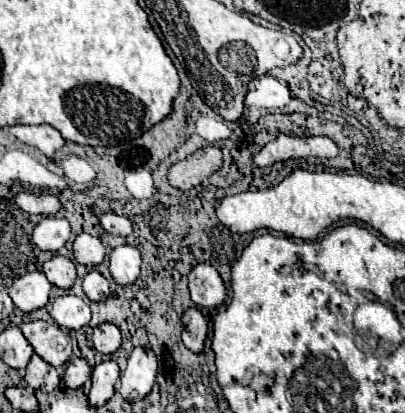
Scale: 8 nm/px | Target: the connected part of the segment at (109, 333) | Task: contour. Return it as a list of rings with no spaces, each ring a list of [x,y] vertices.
[[[104,323],[104,325],[98,325],[92,333],[92,343],[94,343],[94,349],[104,353],[104,355],[112,355],[114,351],[118,351],[122,339],[120,339],[120,329],[112,323]]]

